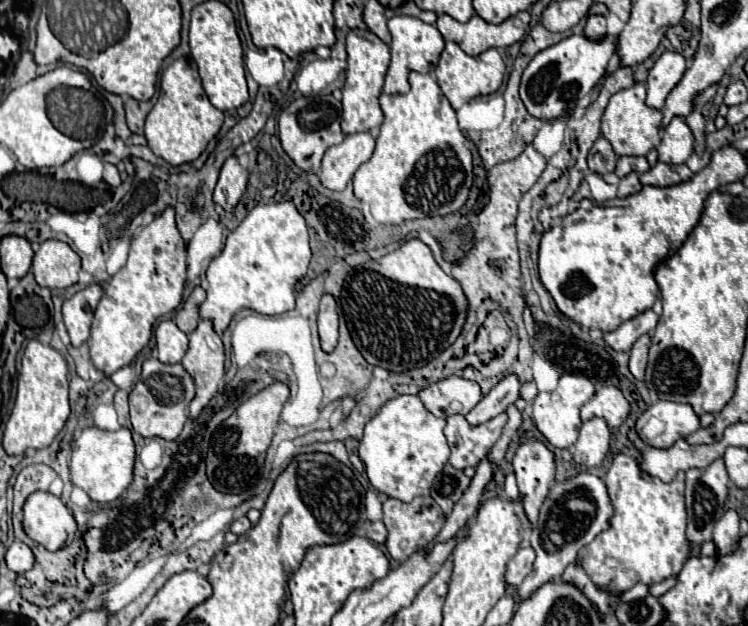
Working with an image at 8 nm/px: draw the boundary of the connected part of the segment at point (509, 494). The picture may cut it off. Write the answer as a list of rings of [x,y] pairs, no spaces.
[[[511,473],[511,475],[507,475],[507,479],[505,479],[503,495],[505,495],[505,499],[509,499],[509,501],[515,501],[515,499],[517,499],[517,495],[519,495],[517,481],[515,481],[515,475],[513,475],[513,473]]]

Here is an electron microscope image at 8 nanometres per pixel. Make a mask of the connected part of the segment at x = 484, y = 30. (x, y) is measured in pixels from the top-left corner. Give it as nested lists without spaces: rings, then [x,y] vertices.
[[[521,11],[499,25],[485,23],[477,15],[473,15],[467,23],[457,23],[449,15],[439,15],[435,27],[445,41],[457,43],[467,55],[479,55],[491,47],[509,47],[521,41],[529,27],[529,13]]]

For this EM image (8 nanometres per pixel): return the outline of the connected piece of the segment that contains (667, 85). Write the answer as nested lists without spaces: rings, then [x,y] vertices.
[[[665,51],[649,71],[647,79],[647,105],[653,109],[661,109],[665,105],[671,89],[681,81],[687,71],[687,61],[683,55],[675,51]]]

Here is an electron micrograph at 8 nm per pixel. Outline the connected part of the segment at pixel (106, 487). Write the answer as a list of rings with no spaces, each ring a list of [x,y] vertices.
[[[87,427],[79,433],[79,437],[73,443],[69,463],[71,481],[97,503],[115,501],[133,481],[133,459],[135,459],[135,445],[129,429],[121,427],[119,431],[103,431],[97,427]]]

